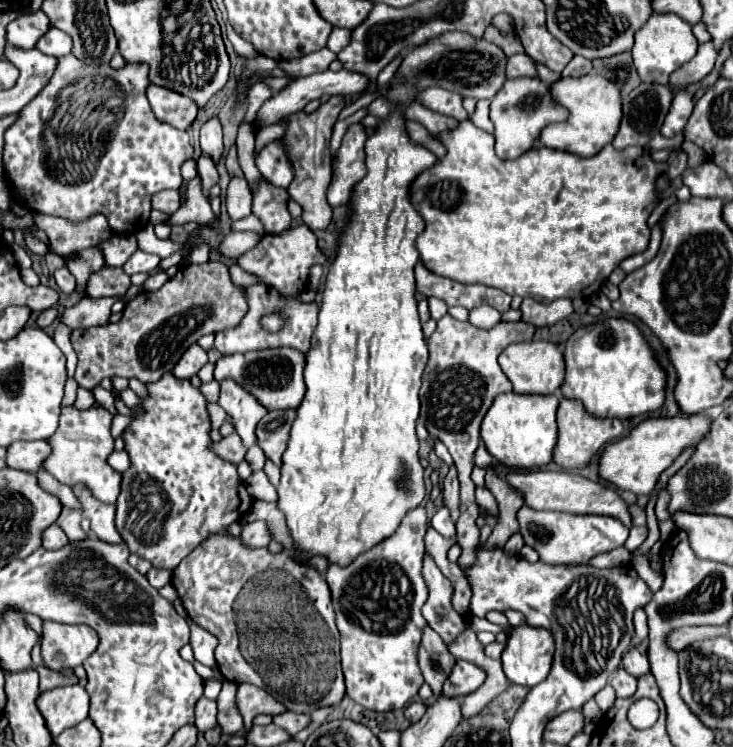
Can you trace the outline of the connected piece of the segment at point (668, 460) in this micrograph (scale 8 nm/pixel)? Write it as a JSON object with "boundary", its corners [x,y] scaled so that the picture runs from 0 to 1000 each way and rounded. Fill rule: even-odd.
{"boundary":[[[922,557],[922,560],[881,560],[857,584],[832,594],[819,613],[819,637],[835,645],[840,653],[859,656],[865,661],[881,661],[892,656],[898,637],[917,624],[917,618],[947,594],[955,594],[969,578],[971,560],[966,557]]]}

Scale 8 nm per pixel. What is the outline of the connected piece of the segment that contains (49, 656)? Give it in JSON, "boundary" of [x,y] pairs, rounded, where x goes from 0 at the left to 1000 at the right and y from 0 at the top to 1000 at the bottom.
{"boundary":[[[60,833],[60,846],[57,846],[57,884],[60,892],[68,897],[87,897],[87,894],[104,894],[112,892],[115,884],[131,870],[134,865],[134,849],[115,835],[98,838],[98,835],[82,835],[82,833]]]}

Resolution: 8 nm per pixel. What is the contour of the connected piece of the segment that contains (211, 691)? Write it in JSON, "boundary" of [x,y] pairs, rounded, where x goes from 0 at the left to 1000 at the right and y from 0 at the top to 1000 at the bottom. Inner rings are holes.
{"boundary":[[[295,908],[278,910],[278,932],[281,932],[281,934],[286,934],[286,937],[295,937],[295,932],[300,929],[300,921],[303,921],[300,910],[295,910]]]}

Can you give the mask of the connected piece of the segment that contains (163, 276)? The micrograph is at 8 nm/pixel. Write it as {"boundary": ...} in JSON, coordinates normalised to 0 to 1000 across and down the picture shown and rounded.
{"boundary":[[[213,364],[203,369],[195,382],[195,387],[199,391],[213,390],[218,387],[231,373],[231,369],[225,364]]]}

